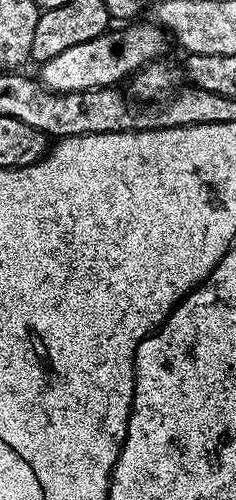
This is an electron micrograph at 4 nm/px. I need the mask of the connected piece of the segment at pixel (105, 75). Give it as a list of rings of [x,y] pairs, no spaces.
[[[130,23],[121,36],[114,30],[106,30],[99,38],[91,42],[79,42],[79,46],[70,46],[63,54],[55,54],[47,62],[39,65],[39,83],[49,92],[78,92],[92,88],[112,88],[120,85],[121,79],[132,77],[133,73],[162,59],[165,52],[167,33],[164,28],[152,23]]]

